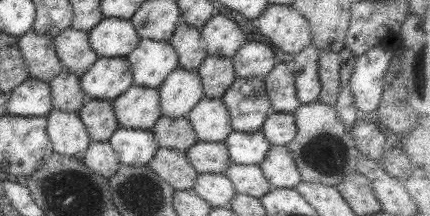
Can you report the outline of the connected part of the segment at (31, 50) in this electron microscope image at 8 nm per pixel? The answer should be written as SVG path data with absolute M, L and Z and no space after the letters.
M30 30L18 37L17 46L29 79L37 79L48 84L63 69L55 54L52 38L37 35Z

